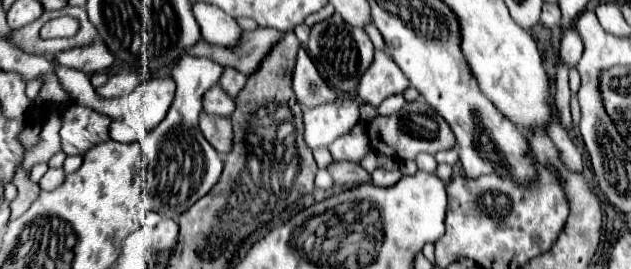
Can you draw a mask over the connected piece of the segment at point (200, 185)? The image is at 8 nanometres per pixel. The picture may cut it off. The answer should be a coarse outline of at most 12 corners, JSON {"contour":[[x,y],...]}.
{"contour":[[185,55],[141,141],[153,211],[177,219],[223,171],[197,125],[223,67]]}

